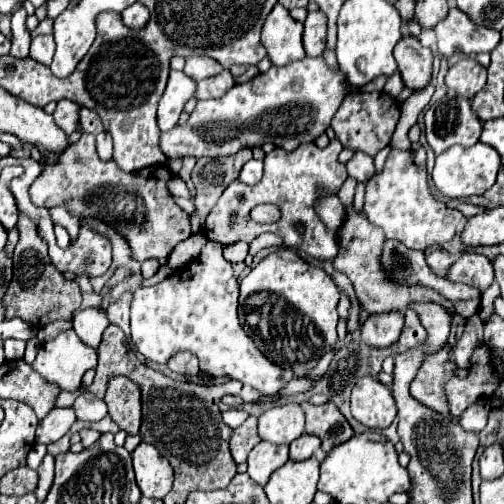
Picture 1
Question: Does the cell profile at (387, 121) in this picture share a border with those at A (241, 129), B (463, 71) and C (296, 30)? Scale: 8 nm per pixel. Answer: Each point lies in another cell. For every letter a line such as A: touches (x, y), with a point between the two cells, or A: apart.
A: touches (337, 109)
B: apart
C: apart

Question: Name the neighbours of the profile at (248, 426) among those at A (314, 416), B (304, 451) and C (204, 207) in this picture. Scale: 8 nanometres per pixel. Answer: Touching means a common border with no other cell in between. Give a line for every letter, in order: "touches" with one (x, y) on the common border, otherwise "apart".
A: apart
B: apart
C: apart

